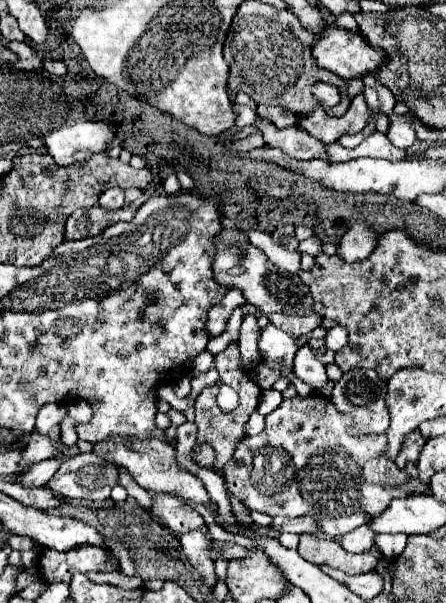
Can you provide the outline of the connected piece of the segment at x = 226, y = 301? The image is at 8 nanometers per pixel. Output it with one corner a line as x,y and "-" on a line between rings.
230,289
216,305
212,305
210,311
208,311
208,319
206,319
206,331
208,331
208,335
210,337
218,337
224,331
226,321
230,317
232,309
236,305
242,305
242,303
246,303
244,297
242,297
242,293
236,293
236,289

